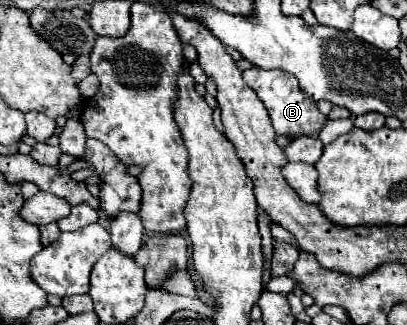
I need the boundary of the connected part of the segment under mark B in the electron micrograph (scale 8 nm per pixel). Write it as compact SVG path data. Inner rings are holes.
M251 67L247 71L243 71L243 81L259 95L259 99L263 101L273 129L277 135L305 135L305 133L313 133L325 127L327 117L317 109L317 103L305 95L297 83L297 79L291 73L285 71L265 71L261 67Z

